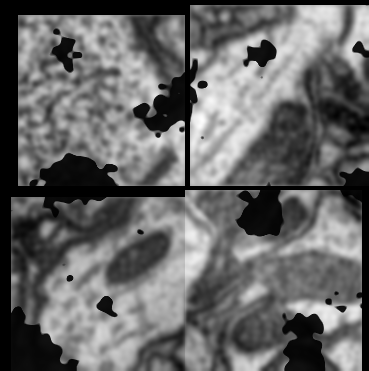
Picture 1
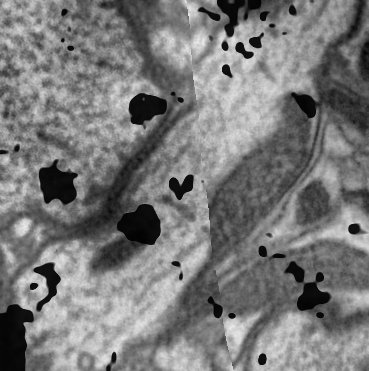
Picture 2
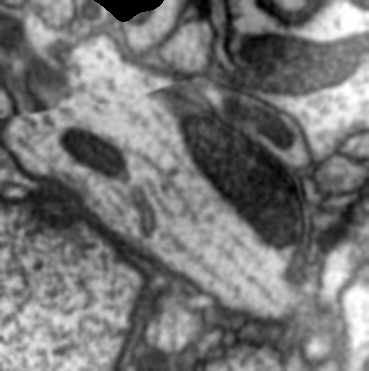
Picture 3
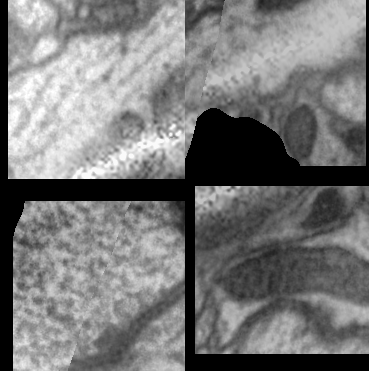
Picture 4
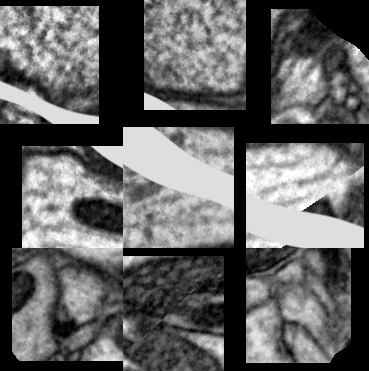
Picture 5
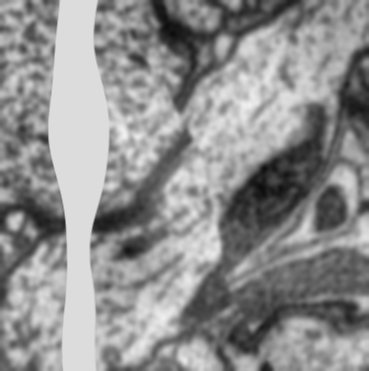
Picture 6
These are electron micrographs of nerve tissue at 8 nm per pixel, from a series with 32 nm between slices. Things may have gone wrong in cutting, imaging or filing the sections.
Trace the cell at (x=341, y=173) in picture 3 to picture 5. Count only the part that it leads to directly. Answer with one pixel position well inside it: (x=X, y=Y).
(x=297, y=304)

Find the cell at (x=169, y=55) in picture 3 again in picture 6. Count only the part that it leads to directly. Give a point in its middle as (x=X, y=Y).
(x=197, y=356)

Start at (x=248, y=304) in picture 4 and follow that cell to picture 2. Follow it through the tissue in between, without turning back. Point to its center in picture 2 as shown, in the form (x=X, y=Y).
(x=346, y=264)

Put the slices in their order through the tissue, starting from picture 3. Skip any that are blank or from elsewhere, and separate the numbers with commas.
3, 5, 1, 4, 2, 6

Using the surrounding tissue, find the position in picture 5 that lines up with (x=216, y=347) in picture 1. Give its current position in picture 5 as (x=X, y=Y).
(x=96, y=317)

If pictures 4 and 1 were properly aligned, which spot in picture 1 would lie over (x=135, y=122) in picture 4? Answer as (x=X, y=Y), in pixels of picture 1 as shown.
(x=294, y=108)

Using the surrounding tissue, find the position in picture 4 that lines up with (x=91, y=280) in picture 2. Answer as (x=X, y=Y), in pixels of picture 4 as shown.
(x=256, y=15)

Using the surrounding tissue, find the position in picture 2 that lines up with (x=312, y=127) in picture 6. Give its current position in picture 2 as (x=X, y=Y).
(x=293, y=119)

